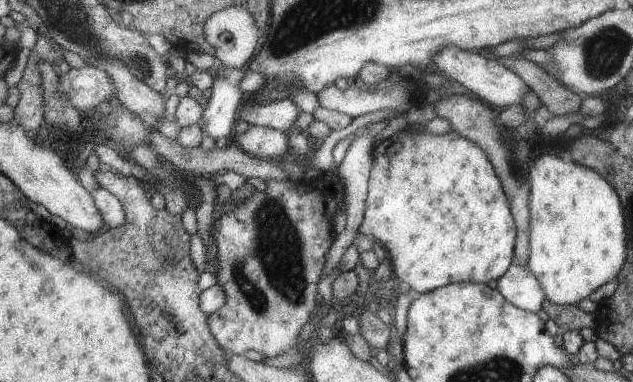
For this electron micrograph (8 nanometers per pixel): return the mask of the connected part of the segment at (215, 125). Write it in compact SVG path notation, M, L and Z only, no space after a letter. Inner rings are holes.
M189 52L186 53L186 59L188 63L191 63L197 69L210 71L214 74L214 80L211 86L212 95L209 98L208 108L203 110L203 120L206 122L206 127L204 128L204 134L211 136L213 139L217 140L226 136L227 138L234 138L233 128L237 118L237 108L240 106L240 102L247 97L247 94L243 93L240 88L239 82L245 77L246 72L241 68L223 67L222 62L217 58L217 56L212 56L204 52Z

